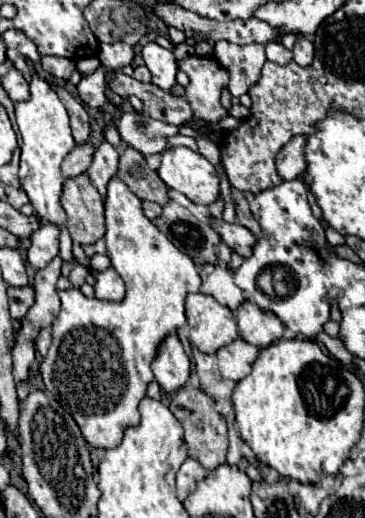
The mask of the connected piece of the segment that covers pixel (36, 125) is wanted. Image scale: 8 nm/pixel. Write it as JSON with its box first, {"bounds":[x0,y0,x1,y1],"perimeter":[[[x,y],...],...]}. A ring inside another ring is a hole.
{"bounds":[16,74,76,260],"perimeter":[[[38,74],[30,82],[30,100],[16,104],[16,124],[22,136],[22,156],[20,156],[22,190],[28,194],[30,204],[34,206],[38,216],[60,228],[60,258],[72,260],[72,238],[68,234],[66,214],[60,204],[64,186],[60,164],[76,144],[70,134],[70,122],[64,104],[56,96],[56,92],[46,84],[46,80],[42,80]]]}

